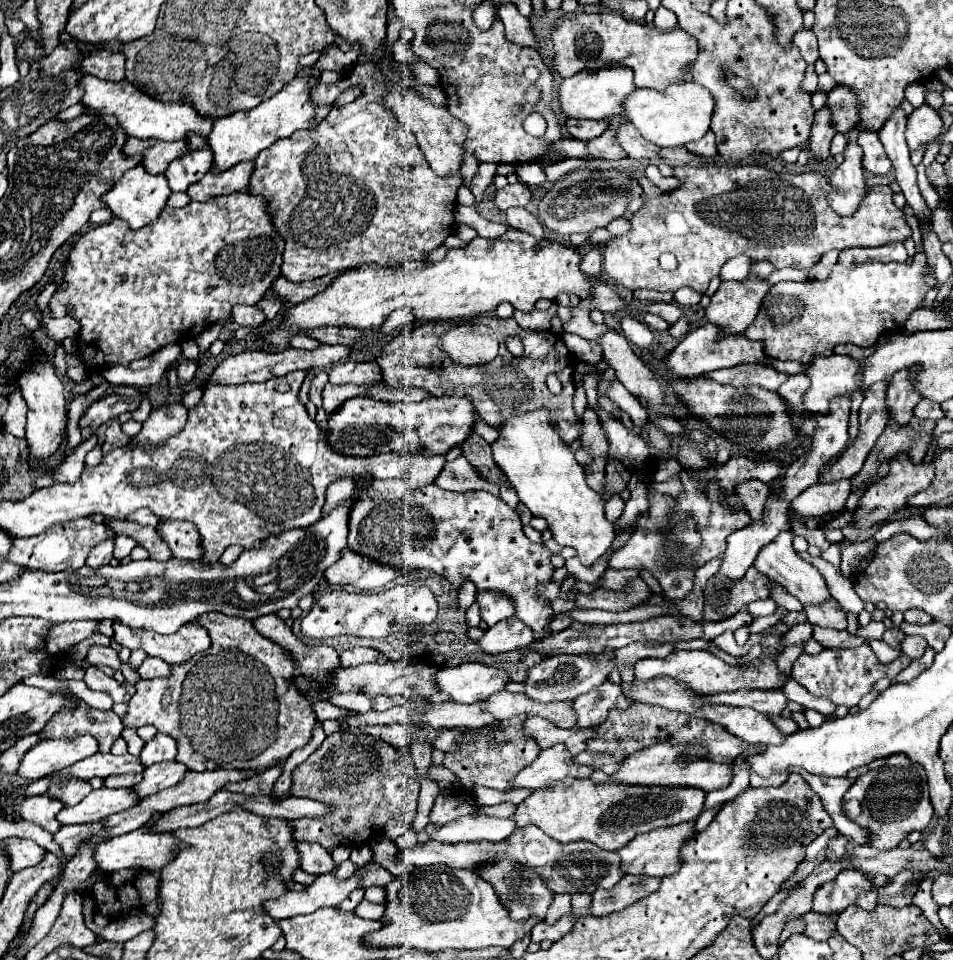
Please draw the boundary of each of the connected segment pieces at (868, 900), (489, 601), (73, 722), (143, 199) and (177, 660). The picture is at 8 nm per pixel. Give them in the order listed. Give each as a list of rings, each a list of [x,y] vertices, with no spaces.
[[[863,890],[863,894],[859,894],[857,904],[863,908],[873,908],[877,904],[877,890]]]
[[[477,592],[477,604],[481,612],[481,620],[485,620],[489,626],[495,626],[497,622],[511,618],[515,614],[513,602],[505,594],[497,592]]]
[[[59,688],[57,692],[63,694],[65,698],[71,698],[75,708],[59,710],[59,714],[55,714],[51,718],[51,722],[47,722],[47,726],[39,732],[41,740],[77,738],[83,734],[91,734],[99,742],[99,752],[103,752],[103,754],[109,752],[113,740],[123,730],[121,718],[113,710],[103,712],[103,710],[95,710],[95,708],[87,706],[81,698],[71,694],[69,688]]]
[[[139,164],[131,168],[127,174],[123,174],[119,182],[115,182],[115,186],[103,196],[103,204],[113,212],[115,218],[129,222],[131,228],[143,228],[157,220],[159,212],[165,208],[169,194],[171,194],[171,188],[167,186],[167,178],[163,174],[157,174],[157,176],[147,174],[145,168]]]
[[[113,622],[113,640],[129,650],[145,650],[149,656],[159,656],[167,664],[183,664],[193,654],[207,650],[211,638],[203,626],[181,626],[175,634],[163,636],[151,630],[133,630],[123,622]]]

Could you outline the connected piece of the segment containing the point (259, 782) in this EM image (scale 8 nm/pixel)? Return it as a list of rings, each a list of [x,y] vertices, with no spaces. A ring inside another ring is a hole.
[[[267,768],[261,770],[257,774],[253,774],[247,780],[239,780],[239,782],[231,782],[231,786],[227,786],[227,790],[239,792],[239,794],[271,794],[275,780],[281,776],[281,768]]]

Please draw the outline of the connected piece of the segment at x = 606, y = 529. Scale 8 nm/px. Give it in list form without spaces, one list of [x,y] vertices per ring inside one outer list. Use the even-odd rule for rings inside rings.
[[[537,408],[501,422],[497,426],[499,436],[491,442],[493,460],[531,514],[549,522],[553,540],[561,546],[575,548],[579,560],[591,566],[611,546],[615,530],[613,524],[605,520],[601,496],[587,486],[585,468],[575,460],[571,446],[559,436],[549,412],[549,408]]]

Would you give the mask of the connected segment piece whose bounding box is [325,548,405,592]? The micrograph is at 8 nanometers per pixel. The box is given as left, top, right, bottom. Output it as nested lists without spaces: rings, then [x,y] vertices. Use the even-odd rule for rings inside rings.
[[[345,548],[339,562],[335,562],[333,566],[329,566],[325,570],[325,578],[333,586],[351,584],[351,586],[367,592],[367,590],[377,590],[377,588],[385,586],[387,582],[391,582],[393,578],[397,578],[403,572],[405,570],[393,570],[391,566],[377,564],[359,554],[349,556],[349,548]]]

